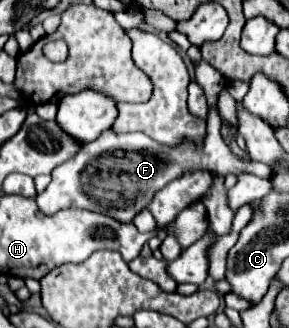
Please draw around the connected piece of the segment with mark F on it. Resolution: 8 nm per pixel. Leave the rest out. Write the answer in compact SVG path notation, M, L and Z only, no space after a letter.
M218 109L208 113L206 137L198 145L194 141L182 141L176 147L168 147L156 143L144 133L116 133L108 129L96 141L86 143L72 159L64 161L52 171L52 181L44 193L36 197L42 213L56 213L66 207L82 207L96 213L106 213L122 223L130 223L140 211L144 211L152 197L164 189L174 179L194 173L194 171L210 171L210 173L238 173L238 169L246 169L262 179L272 177L272 169L258 161L242 161L238 159L230 147L222 141L220 135L220 117Z

